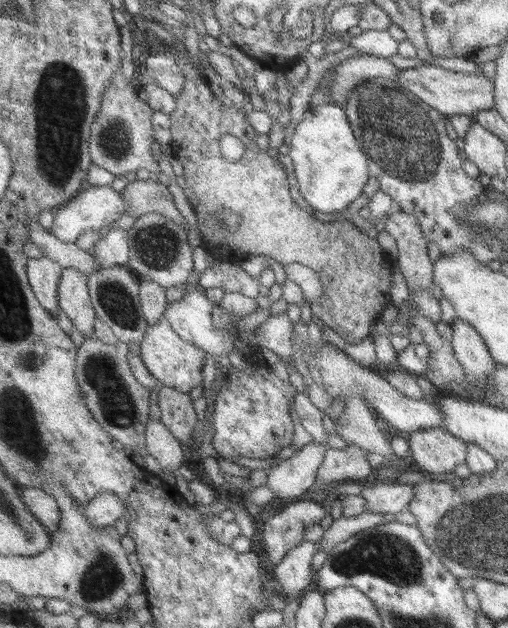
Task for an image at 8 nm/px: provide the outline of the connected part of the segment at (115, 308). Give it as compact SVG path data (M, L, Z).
M128 266L101 268L89 276L90 295L96 314L111 327L121 342L141 343L151 324L144 316L140 292L141 279Z

